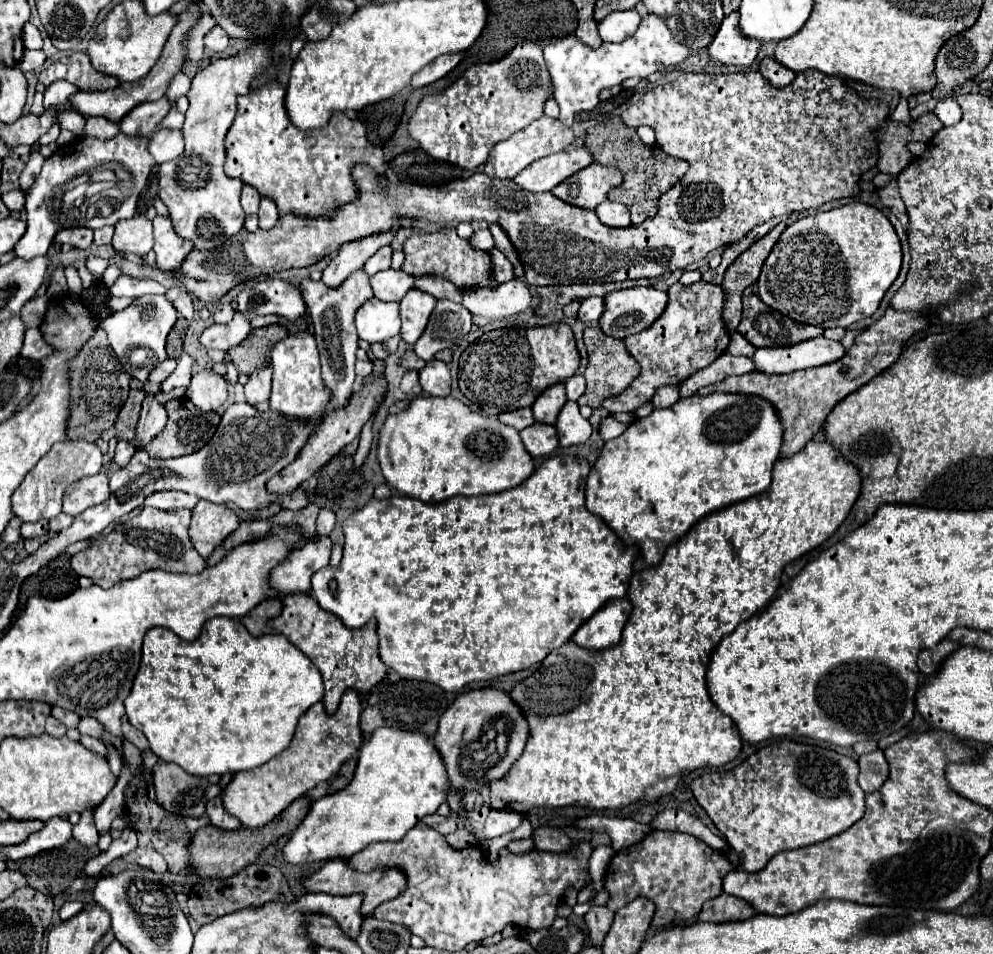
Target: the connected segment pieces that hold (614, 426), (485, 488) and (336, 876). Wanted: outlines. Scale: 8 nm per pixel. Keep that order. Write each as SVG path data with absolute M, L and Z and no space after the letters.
M608 416L608 418L600 424L600 434L602 434L604 440L612 440L612 438L618 438L626 428L628 428L628 424L616 422L612 416Z
M418 396L406 410L398 414L388 414L378 432L378 462L386 482L392 488L410 498L430 504L444 502L458 494L478 496L478 494L496 494L502 490L510 490L522 484L534 470L532 456L524 450L516 428L502 424L498 418L484 418L452 396L446 398Z
M330 860L326 862L316 874L304 880L304 886L308 892L326 892L326 894L364 894L364 904L362 904L362 914L368 916L374 908L378 908L382 902L388 902L406 890L406 874L398 868L376 868L374 872L358 872L350 868L348 862L344 860Z

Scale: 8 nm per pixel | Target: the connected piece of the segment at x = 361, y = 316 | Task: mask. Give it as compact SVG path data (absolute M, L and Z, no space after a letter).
M370 298L366 304L362 304L362 308L358 308L354 320L358 338L366 340L368 344L386 342L388 338L400 334L398 304L394 302L382 302L378 298Z

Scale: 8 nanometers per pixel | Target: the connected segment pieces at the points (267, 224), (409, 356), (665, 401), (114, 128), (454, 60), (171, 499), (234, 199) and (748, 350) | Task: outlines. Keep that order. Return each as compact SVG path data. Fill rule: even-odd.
M262 196L262 200L260 200L260 210L258 210L258 218L260 218L260 228L262 230L268 230L268 228L272 228L274 224L276 224L276 220L278 220L278 208L276 208L276 204L272 202L272 200L268 200L268 196Z
M406 350L402 356L400 356L400 366L404 366L406 370L416 370L419 371L420 368L424 368L424 360L422 358L418 358L416 354L414 354L414 350Z
M676 384L662 386L654 394L654 408L668 408L678 400L680 400L680 386L676 386Z
M88 118L86 120L86 136L94 136L94 138L100 138L100 140L108 140L108 138L114 138L120 130L120 124L112 124L108 122L106 118Z
M446 54L446 56L440 56L438 60L430 62L418 74L412 76L412 88L422 88L422 86L428 86L428 84L444 78L460 62L460 58L462 58L462 54Z
M154 492L146 496L144 506L152 506L158 510L176 510L176 508L194 508L198 504L198 496L190 496L184 492Z
M254 44L250 50L240 52L234 58L224 58L224 60L216 60L212 64L208 64L206 68L202 68L194 78L192 78L192 88L188 92L188 100L190 100L190 108L186 110L186 122L182 126L184 132L184 140L186 140L186 150L182 156L160 164L158 170L158 196L160 200L168 206L170 210L170 220L174 226L174 232L178 232L178 236L182 236L184 240L190 240L194 244L194 250L212 250L218 244L222 244L224 240L228 240L230 236L238 234L244 226L244 210L240 206L240 188L242 182L228 178L222 170L224 166L224 138L226 132L230 128L230 124L234 122L236 116L236 96L238 94L248 94L250 90L250 80L258 74L264 72L264 68L268 66L270 58L268 58L268 50L270 46L266 44Z
M734 332L732 340L730 340L730 346L728 346L726 352L732 354L732 356L752 356L754 350L756 348L752 348L752 344L746 338L742 338L738 332Z

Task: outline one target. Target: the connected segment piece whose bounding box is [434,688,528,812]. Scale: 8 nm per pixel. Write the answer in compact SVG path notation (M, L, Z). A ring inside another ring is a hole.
M476 688L476 690L470 690L470 692L464 692L460 694L452 704L450 708L442 714L442 720L440 720L440 728L434 736L434 744L438 748L438 752L442 754L444 758L444 764L446 764L446 772L452 780L452 790L446 798L446 802L450 804L452 810L460 810L458 802L458 788L464 788L466 792L474 790L474 788L482 788L484 784L492 782L492 780L498 780L502 778L514 764L514 760L518 760L518 756L522 754L524 746L526 746L526 740L528 740L528 724L526 724L526 718L522 716L522 710L510 700L510 694L504 692L504 690L496 690L496 688ZM494 722L502 722L502 726L506 728L506 734L508 734L508 748L506 748L506 754L494 764L490 766L488 770L484 772L468 772L468 770L462 770L462 762L464 762L464 750L470 742L476 742L482 732L484 732L484 726L490 726Z

